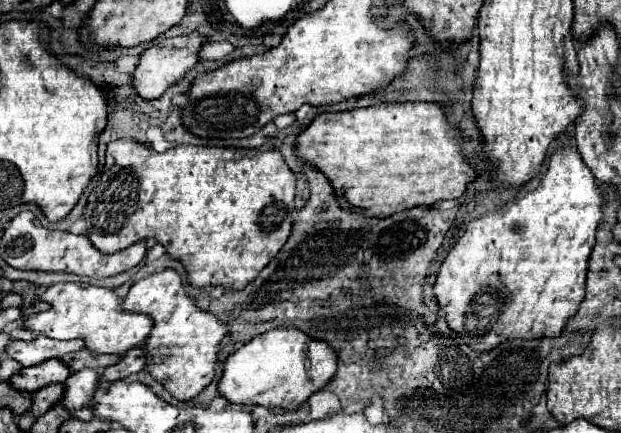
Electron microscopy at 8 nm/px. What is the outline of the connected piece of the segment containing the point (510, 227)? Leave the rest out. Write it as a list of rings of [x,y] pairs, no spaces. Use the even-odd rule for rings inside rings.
[[[562,144],[532,192],[516,198],[510,206],[502,206],[470,222],[462,238],[448,252],[434,284],[436,302],[442,306],[450,330],[458,334],[464,344],[476,346],[472,348],[476,352],[488,352],[514,338],[560,336],[584,300],[586,268],[596,242],[596,228],[602,220],[602,200],[604,196],[578,150],[570,144]]]

